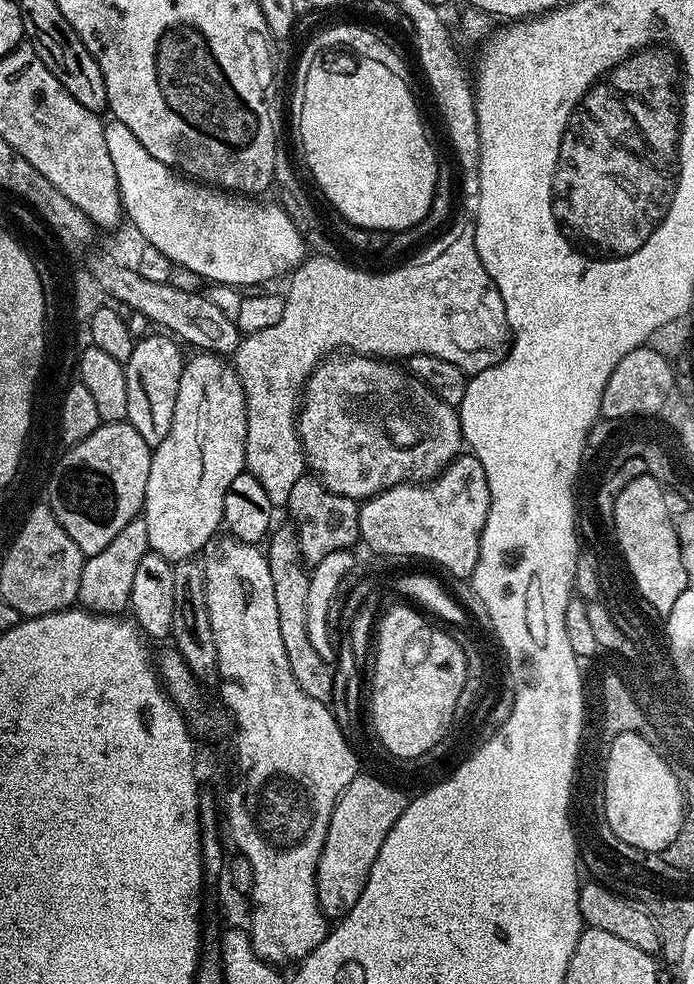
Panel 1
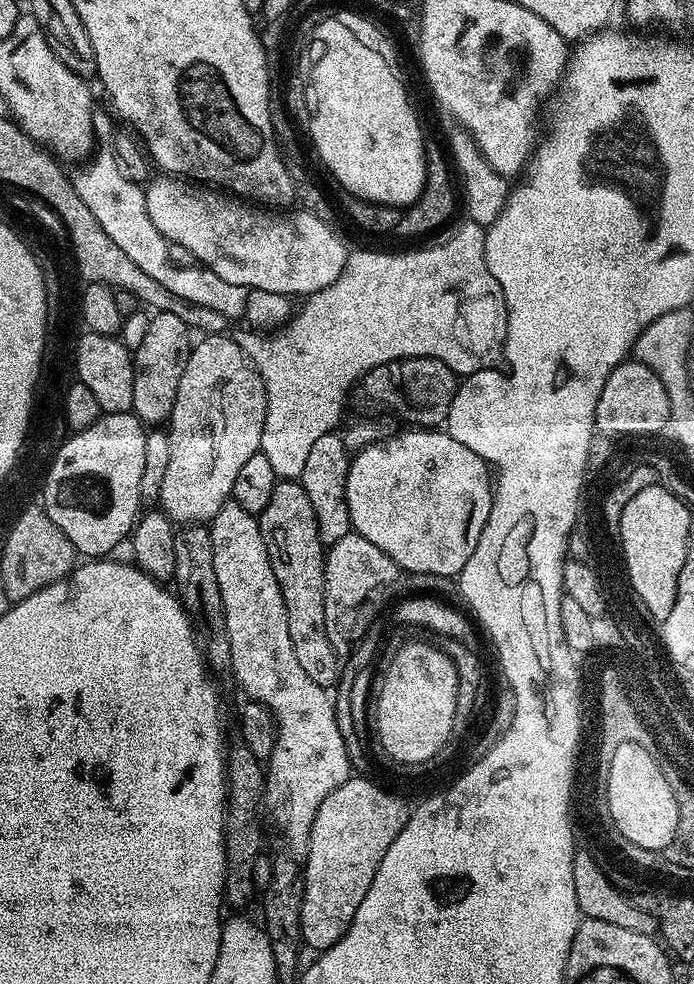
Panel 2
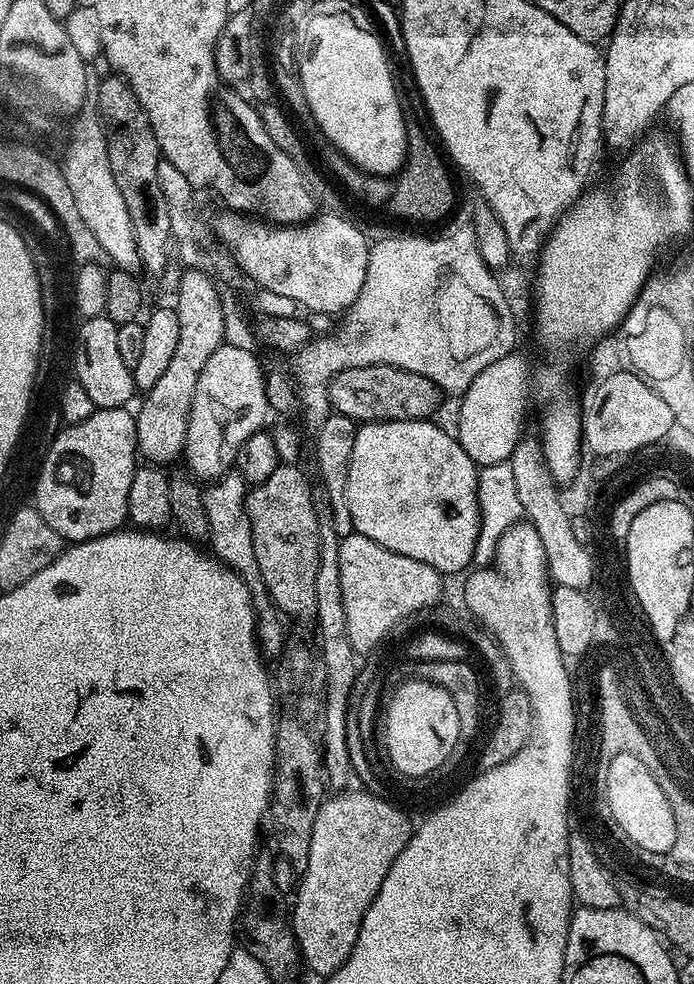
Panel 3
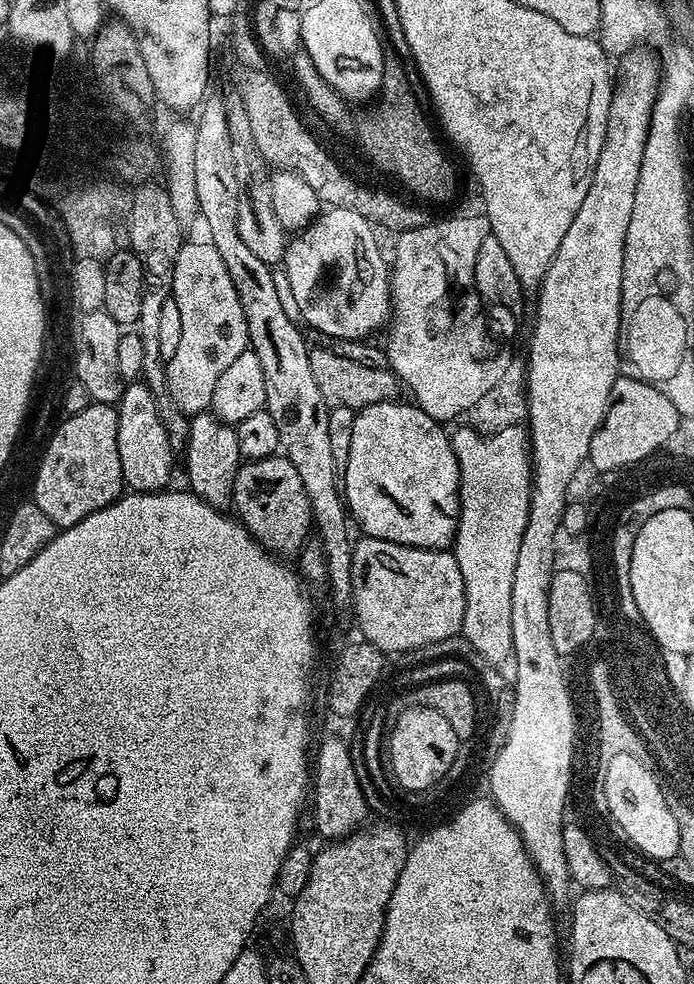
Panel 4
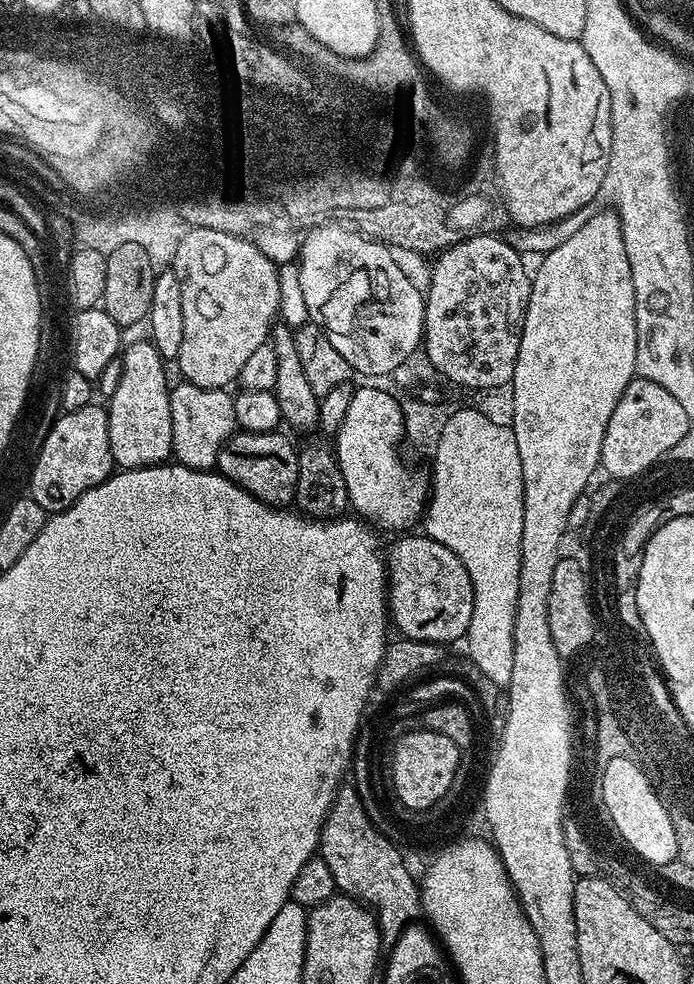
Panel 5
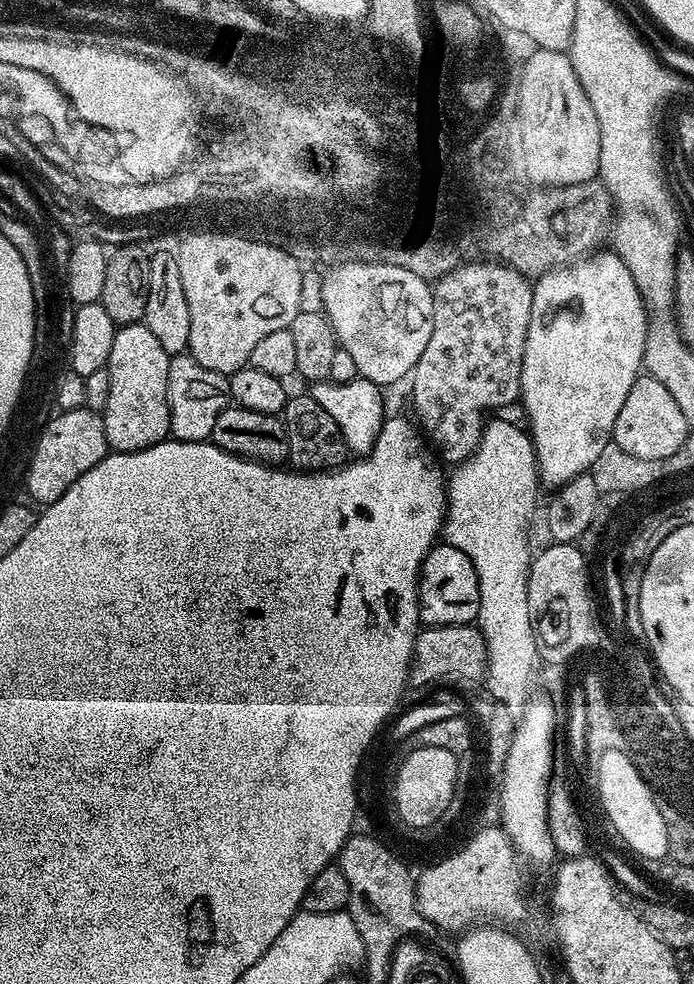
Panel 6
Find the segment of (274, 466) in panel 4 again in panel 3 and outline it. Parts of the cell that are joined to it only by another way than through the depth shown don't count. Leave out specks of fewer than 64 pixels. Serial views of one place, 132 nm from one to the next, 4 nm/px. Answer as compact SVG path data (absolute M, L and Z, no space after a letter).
M281 462L266 478L266 482L249 487L244 500L246 514L250 518L250 530L254 534L254 558L258 558L260 581L266 586L268 595L277 612L296 620L311 621L316 614L314 582L318 579L318 550L320 549L320 516L312 505L312 488L304 472L292 462Z

